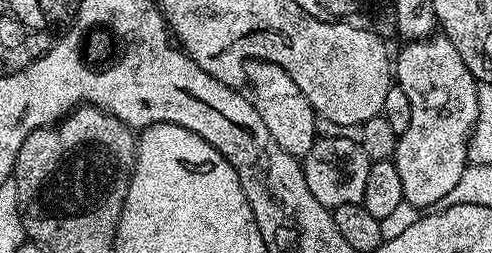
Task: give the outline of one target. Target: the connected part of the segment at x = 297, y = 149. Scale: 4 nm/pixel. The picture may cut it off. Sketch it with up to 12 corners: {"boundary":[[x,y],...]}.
{"boundary":[[277,63],[245,64],[253,107],[287,153],[304,157],[319,116]]}

